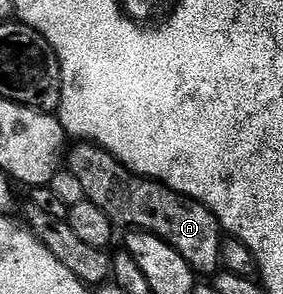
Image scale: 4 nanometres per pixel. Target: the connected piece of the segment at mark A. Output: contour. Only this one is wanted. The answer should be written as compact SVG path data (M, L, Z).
M75 142L69 148L64 163L72 177L80 181L85 202L96 205L96 209L107 215L111 223L122 229L147 231L168 241L168 245L172 245L172 249L176 249L176 253L188 261L195 276L213 277L218 274L222 265L220 249L224 232L216 217L203 203L177 195L173 189L154 179L135 175L97 143Z

